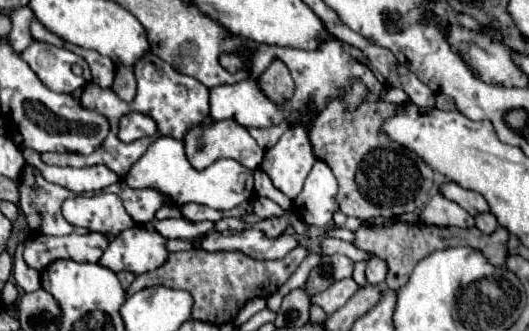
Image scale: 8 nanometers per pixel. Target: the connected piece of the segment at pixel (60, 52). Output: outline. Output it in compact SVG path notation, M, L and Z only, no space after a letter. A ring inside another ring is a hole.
M32 42L20 56L42 80L42 84L54 92L70 94L90 82L88 64L64 48L56 48L46 42ZM72 64L78 64L82 68L80 76L72 72Z

